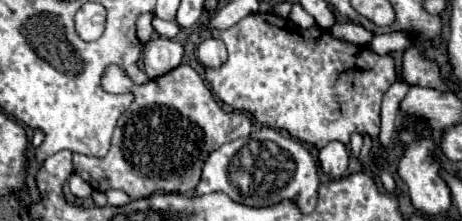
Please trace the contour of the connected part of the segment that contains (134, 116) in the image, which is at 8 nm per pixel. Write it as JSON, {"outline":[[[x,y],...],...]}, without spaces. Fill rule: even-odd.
{"outline":[[[185,64],[157,80],[133,86],[131,92],[135,100],[117,122],[109,154],[103,158],[73,154],[75,174],[91,184],[93,190],[107,192],[119,188],[127,192],[131,200],[149,198],[155,192],[191,196],[207,156],[229,140],[249,136],[253,128],[253,122],[245,112],[223,110],[203,84],[201,76]]]}

